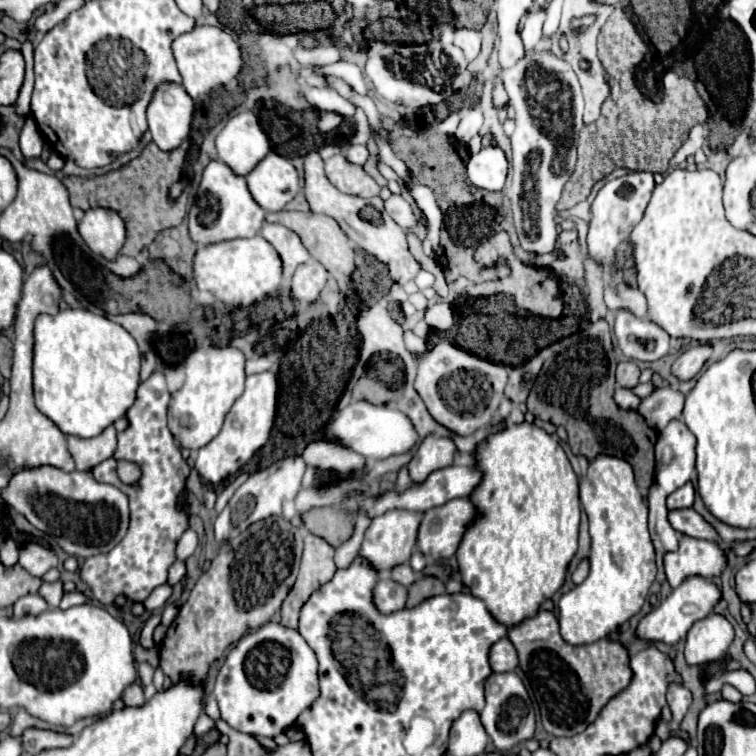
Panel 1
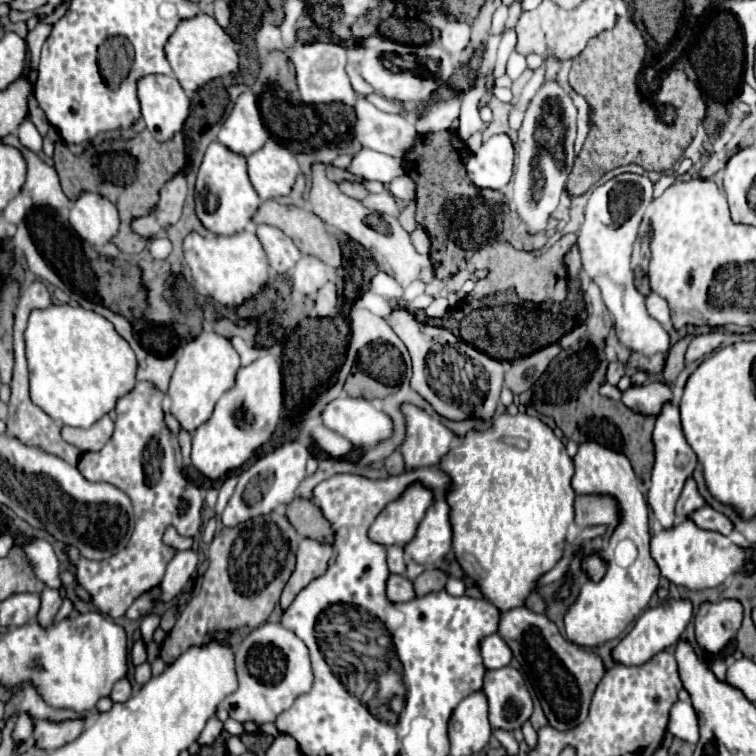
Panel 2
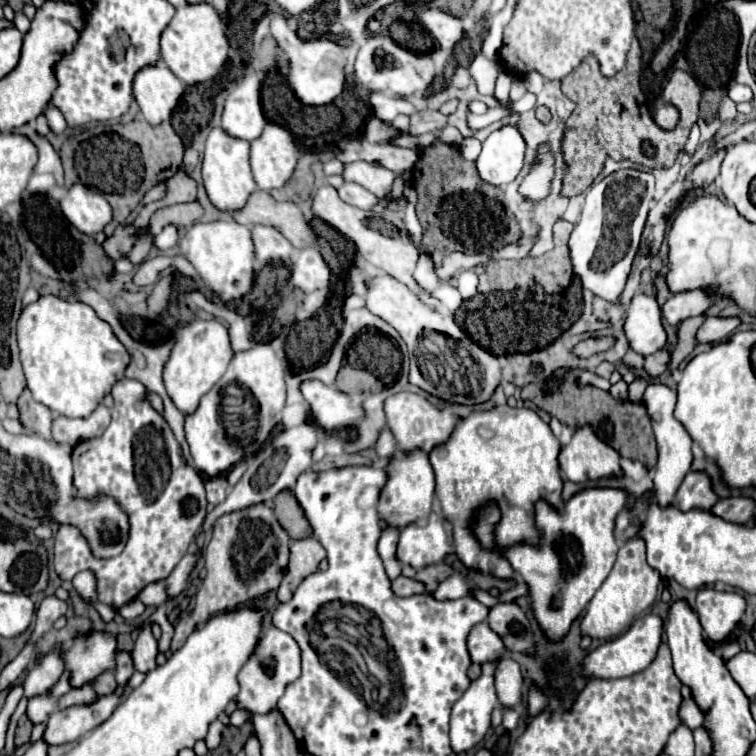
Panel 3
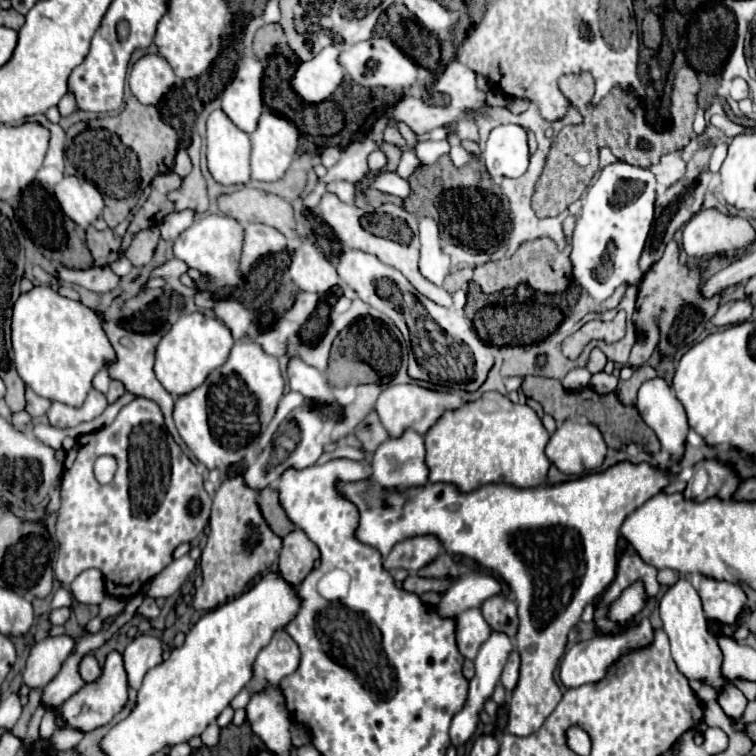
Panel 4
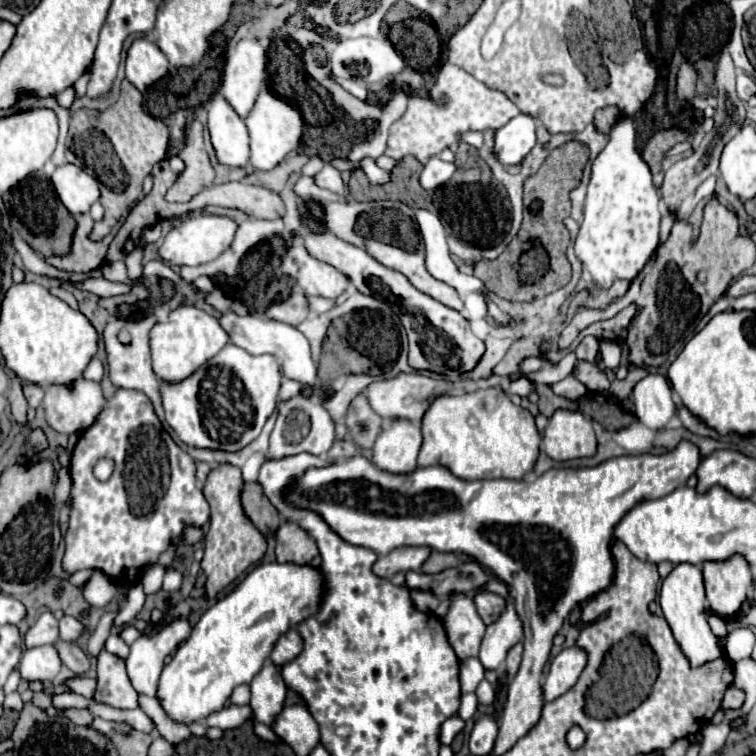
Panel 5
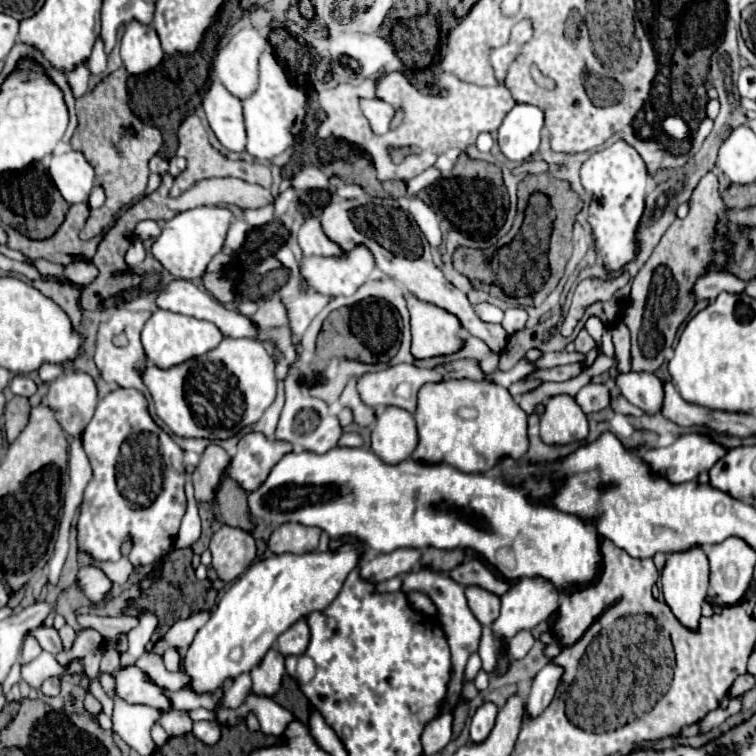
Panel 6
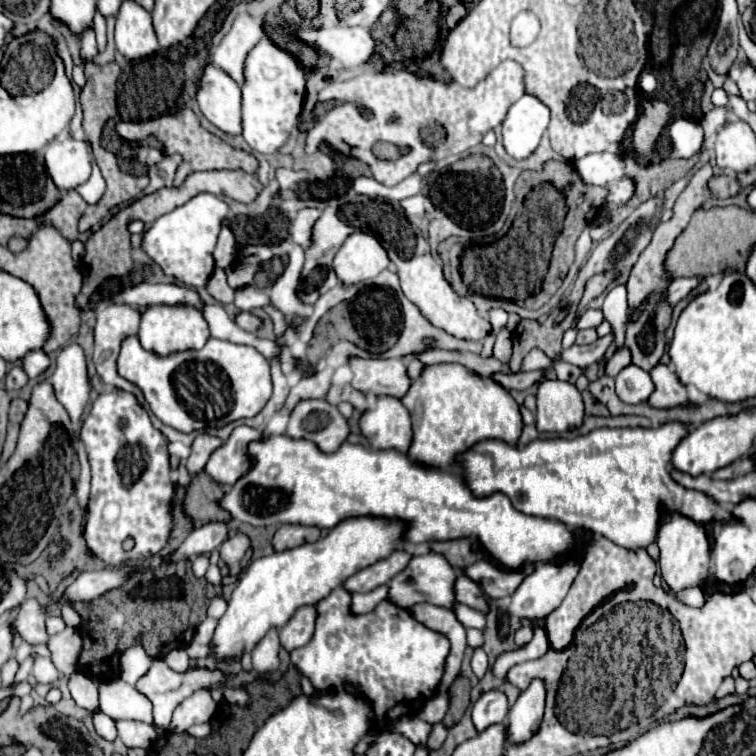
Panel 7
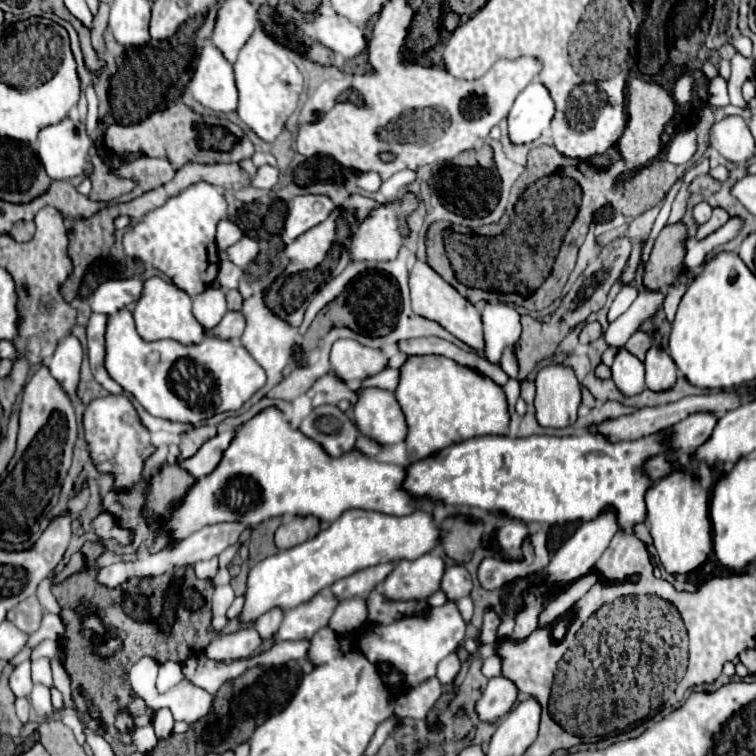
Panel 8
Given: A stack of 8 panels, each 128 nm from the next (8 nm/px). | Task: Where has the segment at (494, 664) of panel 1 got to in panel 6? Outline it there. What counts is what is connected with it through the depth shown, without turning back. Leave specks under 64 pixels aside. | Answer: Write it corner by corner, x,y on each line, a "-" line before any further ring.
422,566
420,570
414,570
414,572
408,572
404,578
402,578
402,592
408,596
410,592
422,592
426,594
434,606
440,610
440,622
442,622
442,628
446,632
446,638
448,638
448,646
450,646
450,652
452,652
452,678
450,678
450,684
448,684
448,692
446,692
446,698
440,706
440,714
446,714
450,712
458,698
460,698
460,688
462,688
462,680
464,680
464,668
466,668
466,662
468,662
468,656
472,652
478,650
478,642
480,642
480,622
474,618
474,614
470,612
468,604
466,604
466,596
464,596
464,586
458,584
456,580
450,578
450,574
446,572
438,572
430,566

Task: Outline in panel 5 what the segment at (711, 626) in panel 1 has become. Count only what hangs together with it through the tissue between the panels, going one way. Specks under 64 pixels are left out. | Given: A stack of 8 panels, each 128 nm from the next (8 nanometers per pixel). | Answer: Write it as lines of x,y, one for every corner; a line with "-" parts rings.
732,554
722,562
702,562
702,574
704,574
706,599
710,602
710,610
724,618
736,614
748,596
748,588
753,586
752,572
746,558
742,554

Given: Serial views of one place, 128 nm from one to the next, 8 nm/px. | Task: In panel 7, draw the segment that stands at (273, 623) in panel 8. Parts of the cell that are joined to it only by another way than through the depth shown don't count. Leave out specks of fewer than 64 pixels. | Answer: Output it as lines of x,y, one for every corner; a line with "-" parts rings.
270,628
268,634
252,650
252,666
256,668
258,674
278,668
278,648
280,648
278,628

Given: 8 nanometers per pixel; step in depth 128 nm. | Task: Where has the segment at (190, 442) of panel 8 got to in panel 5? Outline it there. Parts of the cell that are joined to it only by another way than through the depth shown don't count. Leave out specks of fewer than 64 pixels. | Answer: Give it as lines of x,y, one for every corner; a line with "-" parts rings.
224,462
218,468
212,468
212,472
206,478
204,484
204,496
210,504
210,530
204,536
204,558
202,558
202,570
206,572
206,596
214,598
218,592
222,592
226,586
230,586
236,578
240,578
252,564
256,564
264,552
266,552
266,540
264,536
242,516
242,506
238,504
238,488
242,488
242,476
240,468

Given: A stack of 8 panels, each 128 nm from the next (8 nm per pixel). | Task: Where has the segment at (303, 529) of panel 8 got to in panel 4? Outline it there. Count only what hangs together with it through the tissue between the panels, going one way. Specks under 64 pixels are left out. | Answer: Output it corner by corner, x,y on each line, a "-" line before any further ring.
296,528
282,538
278,570
286,582
298,586
314,568
314,562
318,558
320,552
316,544
310,542
310,538
300,528

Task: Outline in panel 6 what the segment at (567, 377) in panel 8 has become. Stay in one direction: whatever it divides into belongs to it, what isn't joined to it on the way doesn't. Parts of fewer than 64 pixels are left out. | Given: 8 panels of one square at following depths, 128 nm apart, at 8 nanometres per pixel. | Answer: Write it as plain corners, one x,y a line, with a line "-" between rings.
556,394
548,398
540,414
540,438
546,444
570,444
588,436
588,420
574,396

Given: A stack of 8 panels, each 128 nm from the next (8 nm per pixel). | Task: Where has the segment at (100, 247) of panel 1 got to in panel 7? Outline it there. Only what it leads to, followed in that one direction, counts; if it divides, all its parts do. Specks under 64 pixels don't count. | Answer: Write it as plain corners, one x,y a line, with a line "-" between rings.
70,134
52,140
46,146
46,170
60,190
72,190
72,188
84,184
90,176
90,156
88,156
88,150
86,150
86,142
76,140

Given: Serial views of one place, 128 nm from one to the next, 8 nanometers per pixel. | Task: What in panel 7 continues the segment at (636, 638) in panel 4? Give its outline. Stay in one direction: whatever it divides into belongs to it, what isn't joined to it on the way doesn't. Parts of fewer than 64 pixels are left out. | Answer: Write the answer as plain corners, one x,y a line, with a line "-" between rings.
534,680
516,700
510,710
506,724
506,742
508,744
524,744
528,742
540,728
544,714
544,684

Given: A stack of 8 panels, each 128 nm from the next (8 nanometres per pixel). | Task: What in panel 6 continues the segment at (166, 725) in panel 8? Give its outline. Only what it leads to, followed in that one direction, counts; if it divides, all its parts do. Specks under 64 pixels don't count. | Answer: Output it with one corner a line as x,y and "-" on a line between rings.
136,666
120,668
116,672
116,694
128,704
146,704
156,708
160,714
166,714
174,708
172,700
164,694
164,688
148,680
146,672

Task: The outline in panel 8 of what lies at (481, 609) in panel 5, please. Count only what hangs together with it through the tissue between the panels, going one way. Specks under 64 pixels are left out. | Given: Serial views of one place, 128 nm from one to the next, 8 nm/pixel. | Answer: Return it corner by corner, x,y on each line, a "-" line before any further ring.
460,564
448,566
444,570
442,582
440,582
440,590
450,598
450,600
460,600
462,596
468,596
472,590
472,578
468,574
468,570

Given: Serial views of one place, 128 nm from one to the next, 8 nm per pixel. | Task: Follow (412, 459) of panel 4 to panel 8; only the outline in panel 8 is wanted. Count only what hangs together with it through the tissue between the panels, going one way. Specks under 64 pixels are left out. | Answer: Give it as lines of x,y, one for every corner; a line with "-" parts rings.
360,388
354,404
354,420
362,434
384,446
406,438
406,422
394,394
380,388

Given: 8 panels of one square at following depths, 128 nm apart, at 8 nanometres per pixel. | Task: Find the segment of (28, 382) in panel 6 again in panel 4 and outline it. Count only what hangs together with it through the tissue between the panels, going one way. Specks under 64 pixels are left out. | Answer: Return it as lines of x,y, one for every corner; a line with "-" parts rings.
26,388
26,412
32,416
32,418
38,418
38,416
44,416
50,408
50,402
42,396
38,396
36,392
32,392
30,388

